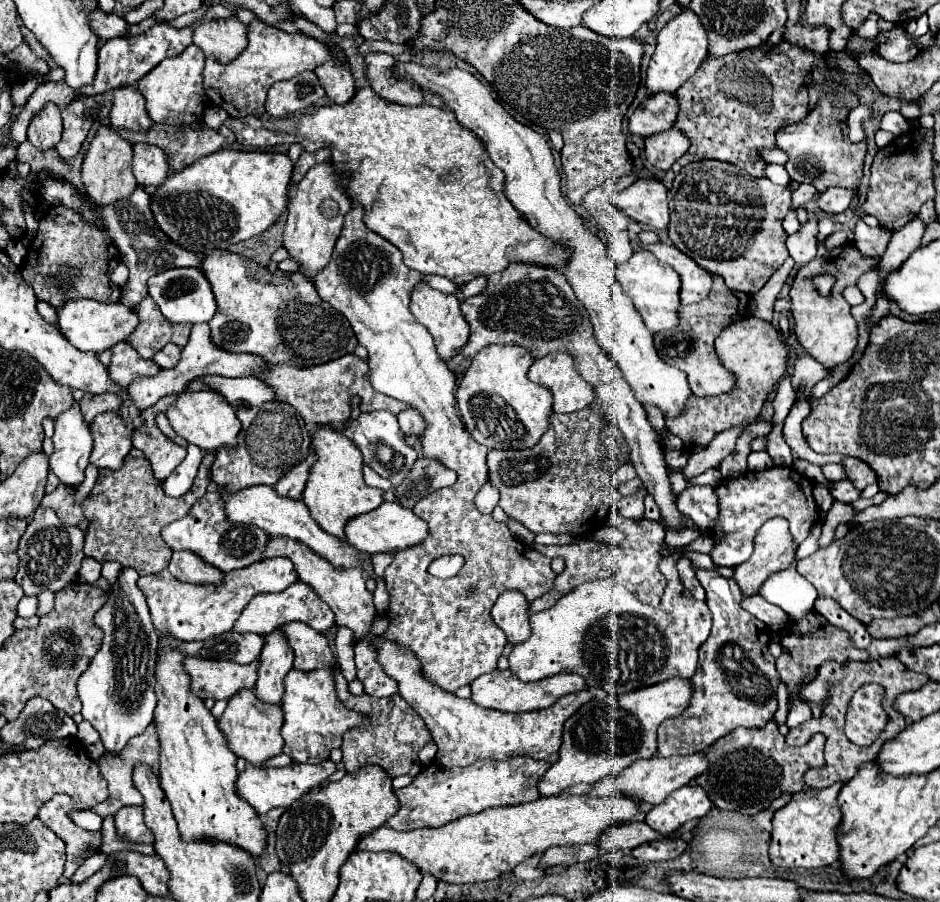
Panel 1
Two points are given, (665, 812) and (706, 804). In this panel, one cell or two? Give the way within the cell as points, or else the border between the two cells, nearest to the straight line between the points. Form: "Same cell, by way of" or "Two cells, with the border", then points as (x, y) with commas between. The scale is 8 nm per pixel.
Same cell, by way of (673, 805), (698, 809)

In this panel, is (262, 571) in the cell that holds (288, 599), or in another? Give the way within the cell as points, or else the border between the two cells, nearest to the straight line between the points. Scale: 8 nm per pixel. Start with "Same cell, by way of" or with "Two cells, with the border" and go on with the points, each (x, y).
Two cells, with the border (232, 631), (245, 606), (257, 594), (280, 592), (286, 590), (291, 584), (300, 581)

